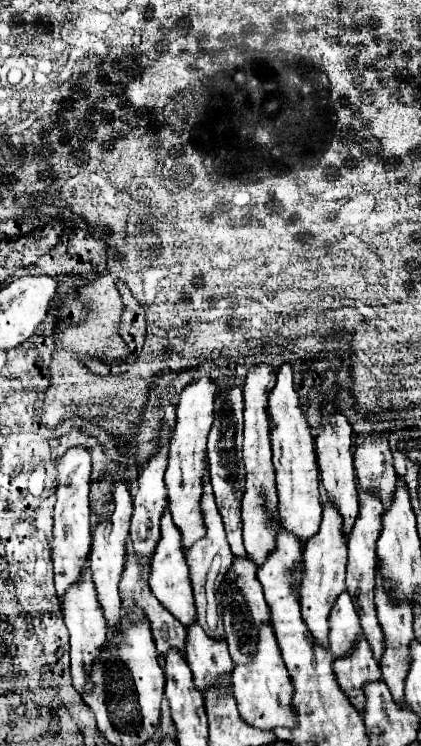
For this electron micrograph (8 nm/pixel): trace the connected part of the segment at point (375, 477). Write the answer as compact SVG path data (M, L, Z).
M370 433L370 435L356 435L356 445L358 449L354 449L354 469L356 469L356 477L360 481L362 489L374 489L384 507L390 503L390 493L394 491L394 481L396 481L396 471L392 467L392 453L388 449L388 435L386 433Z

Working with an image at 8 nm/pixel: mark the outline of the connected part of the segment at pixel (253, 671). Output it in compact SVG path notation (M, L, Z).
M268 623L260 625L256 649L252 653L252 659L244 665L236 665L232 673L232 691L238 701L238 711L242 719L258 729L274 729L274 727L292 727L294 725L294 713L292 713L292 685L290 677L286 673L286 667L282 665L282 657L278 653L278 643L274 641L274 631Z

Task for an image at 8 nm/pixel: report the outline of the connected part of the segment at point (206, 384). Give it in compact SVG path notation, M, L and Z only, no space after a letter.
M200 377L192 383L188 383L180 395L178 395L178 407L176 407L176 427L170 439L168 447L168 467L166 467L166 489L168 489L168 501L170 501L170 513L176 523L176 527L182 533L182 547L188 549L194 541L204 537L206 529L200 517L200 495L202 495L202 469L206 461L206 437L212 427L214 419L214 395L216 395L216 383L210 377Z

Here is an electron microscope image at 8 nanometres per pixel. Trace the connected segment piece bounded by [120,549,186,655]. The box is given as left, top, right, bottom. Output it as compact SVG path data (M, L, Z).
M130 549L126 551L126 565L124 565L124 573L120 579L120 597L122 597L122 605L126 609L132 609L134 617L144 615L150 621L152 627L152 637L156 643L156 649L160 655L164 655L168 649L178 649L184 651L184 637L186 637L186 629L184 625L154 597L154 593L150 593L150 585L148 585L148 577L150 577L150 559L140 559L136 557L136 553L132 553Z

